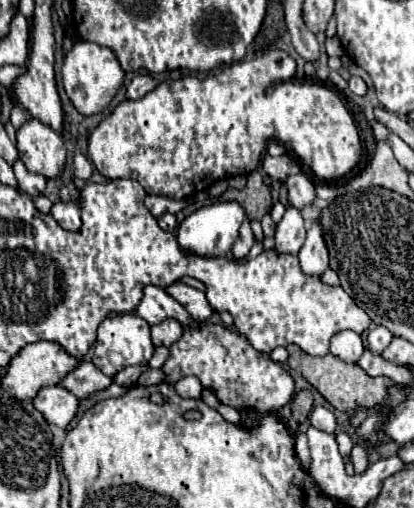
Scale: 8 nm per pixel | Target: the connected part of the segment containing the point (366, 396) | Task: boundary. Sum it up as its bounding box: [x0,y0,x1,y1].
[288,346,398,412]

